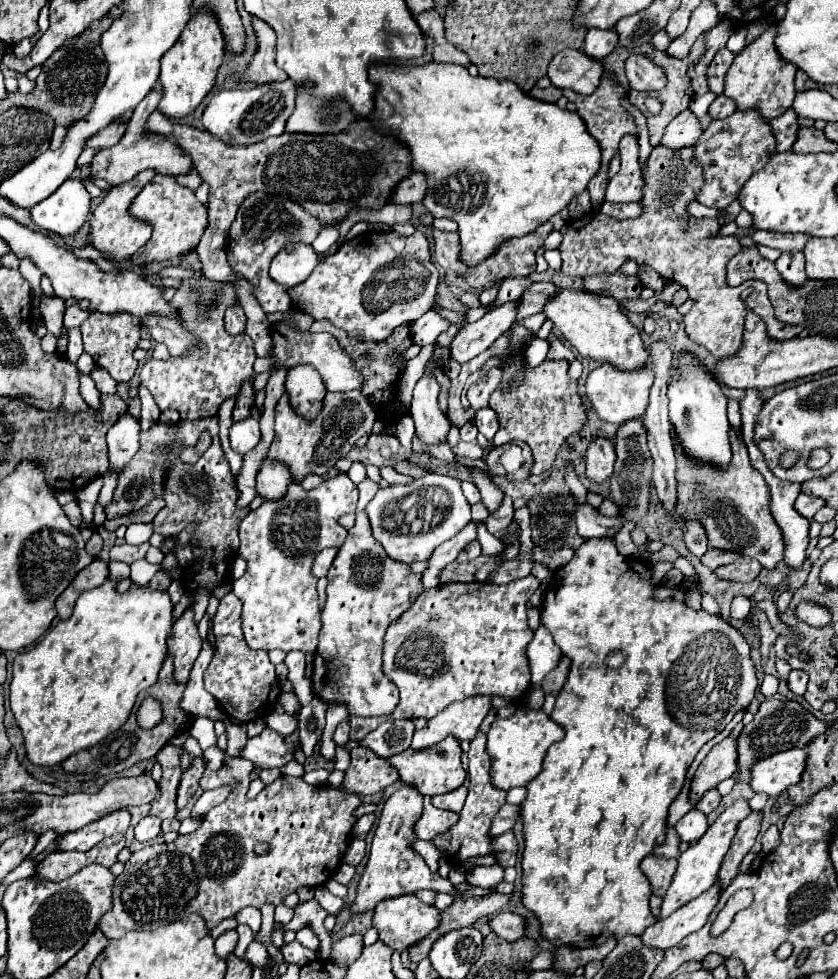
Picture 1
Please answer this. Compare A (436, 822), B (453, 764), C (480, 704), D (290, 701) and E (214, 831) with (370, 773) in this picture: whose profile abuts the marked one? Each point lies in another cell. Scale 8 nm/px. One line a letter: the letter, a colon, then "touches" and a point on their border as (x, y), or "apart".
A: apart
B: touches (395, 769)
C: apart
D: apart
E: touches (349, 791)

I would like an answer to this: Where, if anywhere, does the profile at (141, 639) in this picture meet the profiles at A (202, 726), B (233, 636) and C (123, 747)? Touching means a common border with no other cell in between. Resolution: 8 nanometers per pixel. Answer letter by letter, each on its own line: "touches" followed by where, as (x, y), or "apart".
A: apart
B: apart
C: touches (97, 742)

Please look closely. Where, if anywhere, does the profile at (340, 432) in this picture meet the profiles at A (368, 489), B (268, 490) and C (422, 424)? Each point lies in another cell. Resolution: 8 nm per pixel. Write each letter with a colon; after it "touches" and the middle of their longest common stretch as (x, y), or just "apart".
A: apart
B: touches (286, 466)
C: apart

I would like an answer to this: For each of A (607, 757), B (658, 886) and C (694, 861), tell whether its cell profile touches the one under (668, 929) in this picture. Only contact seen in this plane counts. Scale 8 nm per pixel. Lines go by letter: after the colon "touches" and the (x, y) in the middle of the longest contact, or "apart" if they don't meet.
A: touches (649, 926)
B: apart
C: touches (689, 901)

